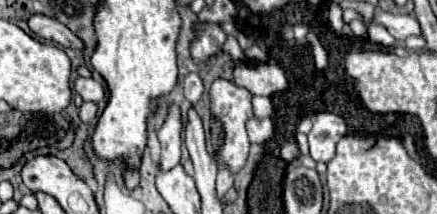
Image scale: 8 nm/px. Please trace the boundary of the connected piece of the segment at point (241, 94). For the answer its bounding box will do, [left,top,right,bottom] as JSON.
[211,78,253,172]

